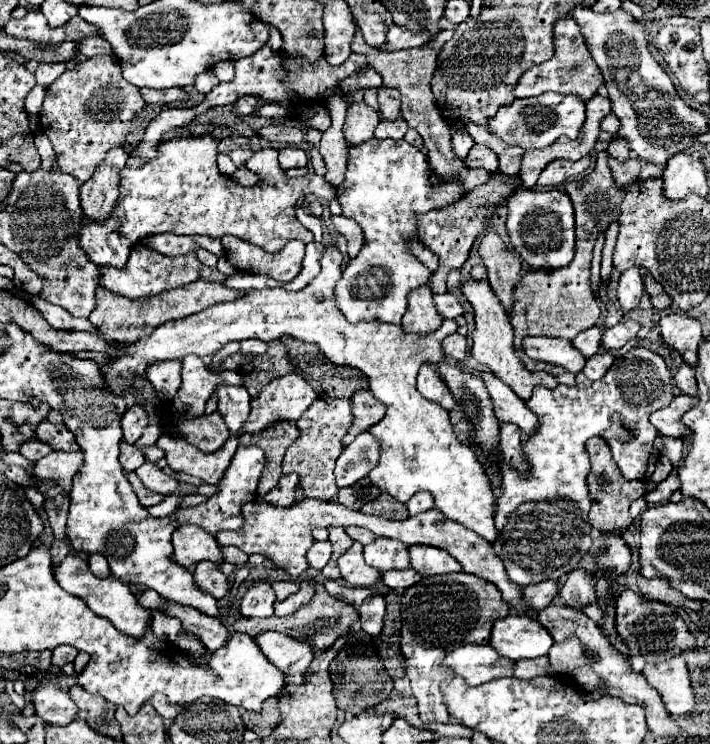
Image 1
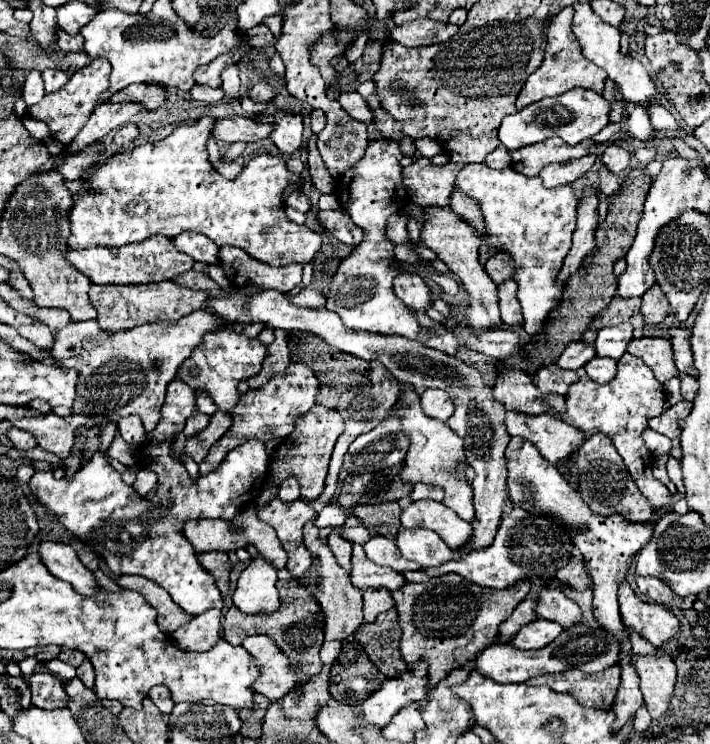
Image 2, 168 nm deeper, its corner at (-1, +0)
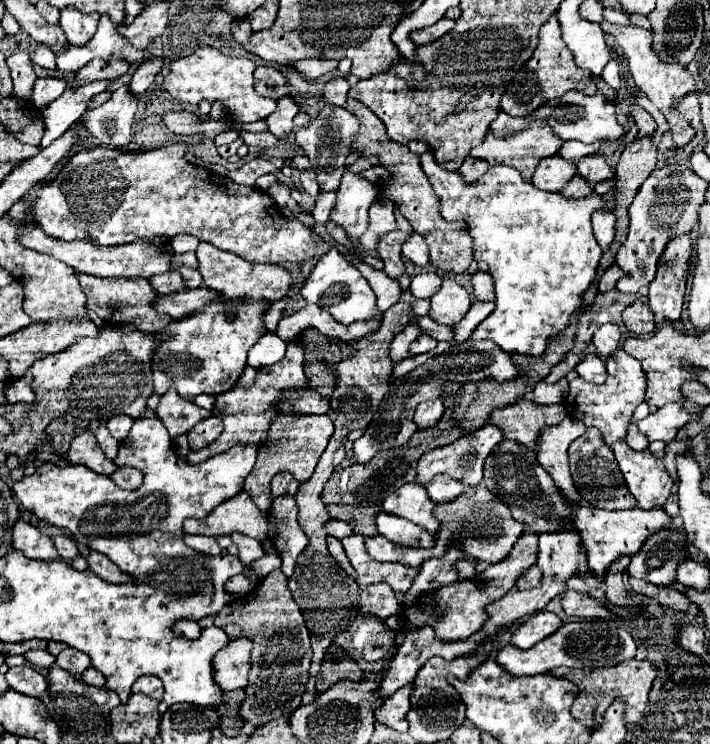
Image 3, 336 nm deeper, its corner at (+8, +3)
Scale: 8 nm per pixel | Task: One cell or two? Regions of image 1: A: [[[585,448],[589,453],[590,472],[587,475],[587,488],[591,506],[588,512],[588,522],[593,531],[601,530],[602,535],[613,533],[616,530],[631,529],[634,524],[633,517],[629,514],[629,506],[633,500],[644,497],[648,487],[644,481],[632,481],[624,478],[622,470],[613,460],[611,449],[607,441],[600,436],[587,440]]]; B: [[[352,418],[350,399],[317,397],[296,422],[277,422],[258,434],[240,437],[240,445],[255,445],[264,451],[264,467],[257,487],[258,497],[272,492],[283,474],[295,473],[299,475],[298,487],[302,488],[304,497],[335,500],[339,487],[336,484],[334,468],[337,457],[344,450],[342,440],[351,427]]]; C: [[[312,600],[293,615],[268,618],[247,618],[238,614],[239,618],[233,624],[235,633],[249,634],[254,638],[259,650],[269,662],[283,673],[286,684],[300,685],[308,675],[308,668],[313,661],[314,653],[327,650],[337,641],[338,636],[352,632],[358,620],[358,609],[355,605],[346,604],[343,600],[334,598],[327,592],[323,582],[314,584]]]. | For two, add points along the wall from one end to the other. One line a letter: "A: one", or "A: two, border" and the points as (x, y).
A: one
B: two, border (296, 422), (295, 425), (299, 433), (284, 452), (281, 461), (281, 470), (284, 473)
C: two, border (254, 638), (263, 631), (278, 631), (292, 638), (304, 641), (314, 652)

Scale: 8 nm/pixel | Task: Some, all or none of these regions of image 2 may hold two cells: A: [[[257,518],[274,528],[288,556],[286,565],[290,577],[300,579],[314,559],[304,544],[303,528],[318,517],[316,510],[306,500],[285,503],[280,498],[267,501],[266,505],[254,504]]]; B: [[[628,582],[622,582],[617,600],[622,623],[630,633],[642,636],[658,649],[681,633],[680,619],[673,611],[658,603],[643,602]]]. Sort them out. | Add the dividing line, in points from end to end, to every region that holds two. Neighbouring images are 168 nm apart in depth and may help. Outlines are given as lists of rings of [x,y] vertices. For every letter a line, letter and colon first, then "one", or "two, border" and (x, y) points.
A: one
B: one

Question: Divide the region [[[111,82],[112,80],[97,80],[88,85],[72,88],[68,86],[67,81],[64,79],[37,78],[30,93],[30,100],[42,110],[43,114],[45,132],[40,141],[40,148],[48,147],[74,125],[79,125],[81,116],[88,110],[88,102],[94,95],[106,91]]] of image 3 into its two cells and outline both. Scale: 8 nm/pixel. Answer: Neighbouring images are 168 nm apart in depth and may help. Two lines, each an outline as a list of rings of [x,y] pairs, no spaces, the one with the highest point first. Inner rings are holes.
[[[51,77],[43,79],[37,78],[33,90],[30,93],[30,100],[38,108],[45,108],[49,103],[52,103],[55,99],[59,98],[68,87],[68,83],[64,79]]]
[[[97,80],[77,88],[68,87],[64,93],[42,108],[45,132],[40,148],[48,147],[74,125],[79,125],[81,116],[88,110],[88,102],[94,95],[106,91],[112,80]]]

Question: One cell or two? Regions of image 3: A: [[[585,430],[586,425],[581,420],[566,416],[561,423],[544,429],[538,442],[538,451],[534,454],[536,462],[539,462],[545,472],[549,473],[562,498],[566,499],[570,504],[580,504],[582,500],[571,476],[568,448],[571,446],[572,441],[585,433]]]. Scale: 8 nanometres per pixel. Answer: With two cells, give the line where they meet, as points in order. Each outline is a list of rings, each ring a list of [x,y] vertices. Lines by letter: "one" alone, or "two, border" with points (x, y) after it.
A: one

